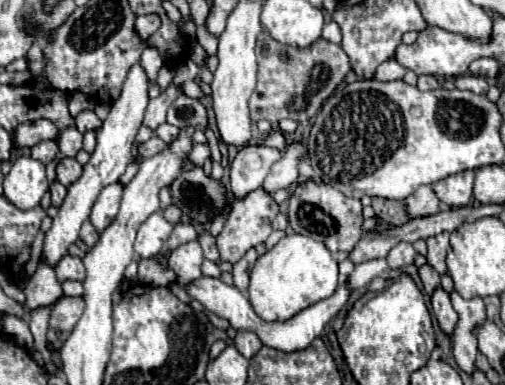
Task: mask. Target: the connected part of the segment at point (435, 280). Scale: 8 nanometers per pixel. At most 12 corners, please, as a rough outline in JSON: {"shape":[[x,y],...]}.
{"shape":[[428,264],[420,272],[426,294],[432,296],[440,286],[440,274]]}

